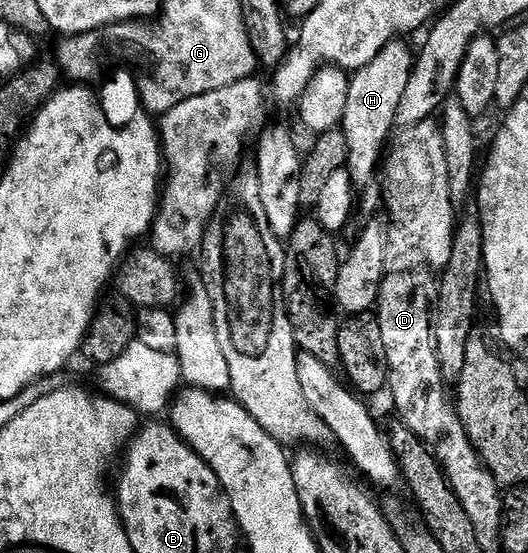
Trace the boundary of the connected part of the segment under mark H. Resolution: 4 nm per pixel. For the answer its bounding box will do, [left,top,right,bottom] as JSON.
[342,39,414,187]

